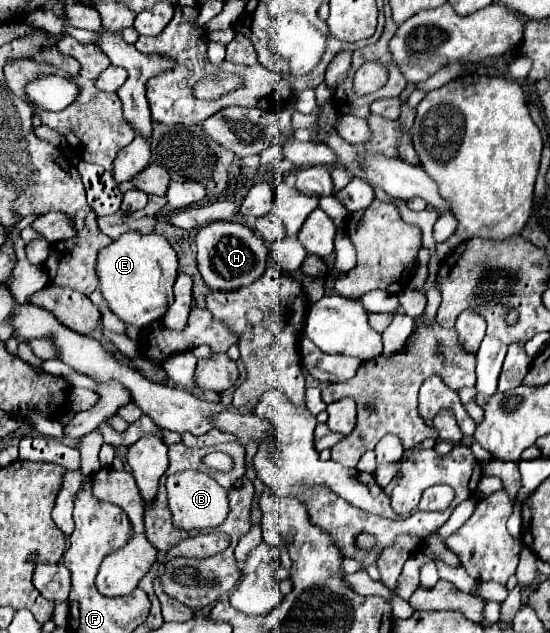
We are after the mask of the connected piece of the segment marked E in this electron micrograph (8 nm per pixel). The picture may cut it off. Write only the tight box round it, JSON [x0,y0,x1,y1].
[94,230,178,328]

